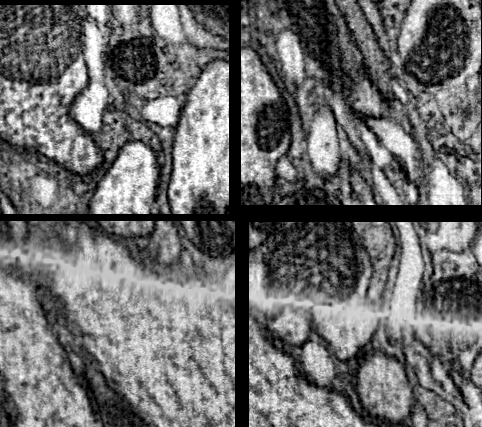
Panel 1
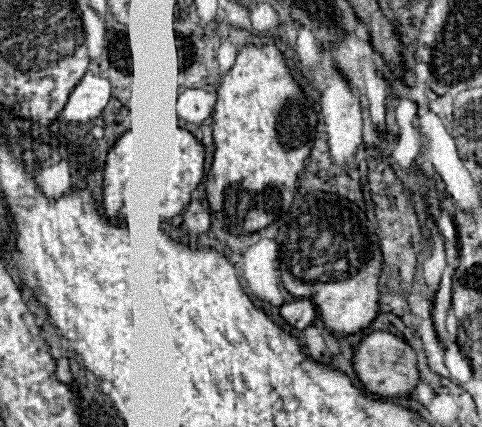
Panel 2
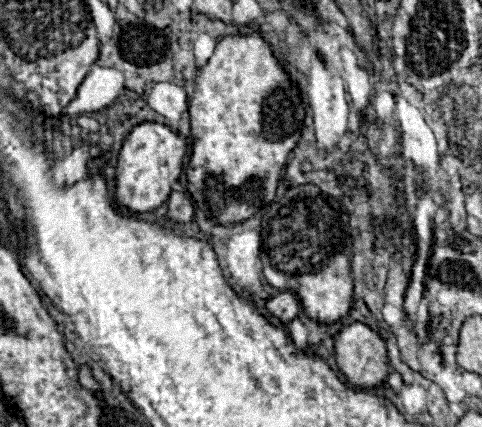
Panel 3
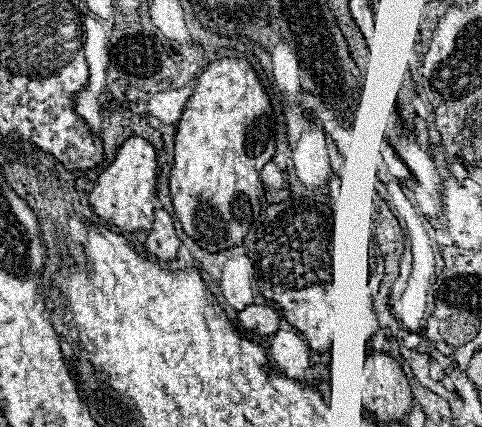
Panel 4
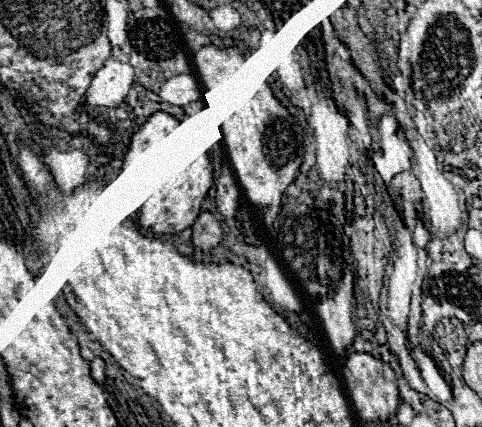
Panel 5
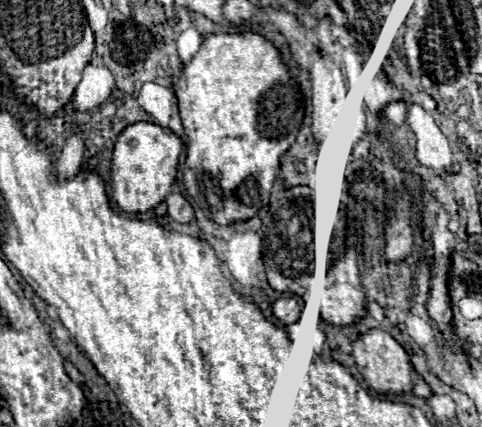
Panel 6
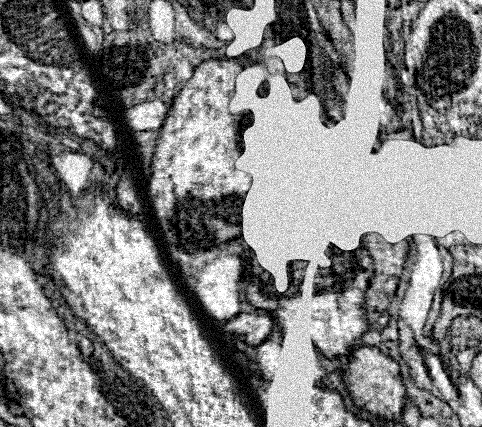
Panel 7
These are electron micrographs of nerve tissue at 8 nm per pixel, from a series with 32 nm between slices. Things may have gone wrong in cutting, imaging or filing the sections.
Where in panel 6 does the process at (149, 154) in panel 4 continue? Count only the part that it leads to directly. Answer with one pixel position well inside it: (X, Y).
(145, 158)

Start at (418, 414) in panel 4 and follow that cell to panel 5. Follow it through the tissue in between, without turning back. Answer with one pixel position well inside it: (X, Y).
(404, 413)

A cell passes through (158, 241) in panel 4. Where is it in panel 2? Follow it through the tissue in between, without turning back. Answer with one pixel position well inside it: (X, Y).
(196, 219)

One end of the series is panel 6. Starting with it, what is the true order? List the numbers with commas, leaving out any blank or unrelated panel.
6, 3, 2, 5, 7, 1, 4

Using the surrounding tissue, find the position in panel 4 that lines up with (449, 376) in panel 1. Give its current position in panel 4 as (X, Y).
(446, 369)

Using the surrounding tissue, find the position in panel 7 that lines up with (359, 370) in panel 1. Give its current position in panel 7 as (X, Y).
(350, 371)

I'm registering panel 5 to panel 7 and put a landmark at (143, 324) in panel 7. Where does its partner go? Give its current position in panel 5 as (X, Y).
(161, 343)

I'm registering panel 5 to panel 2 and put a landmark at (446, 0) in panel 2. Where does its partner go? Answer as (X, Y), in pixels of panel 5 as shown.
(425, 13)

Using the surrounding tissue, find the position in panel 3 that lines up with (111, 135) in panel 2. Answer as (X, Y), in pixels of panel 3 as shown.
(124, 128)

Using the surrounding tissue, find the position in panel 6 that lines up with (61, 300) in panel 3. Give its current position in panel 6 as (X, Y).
(44, 291)

